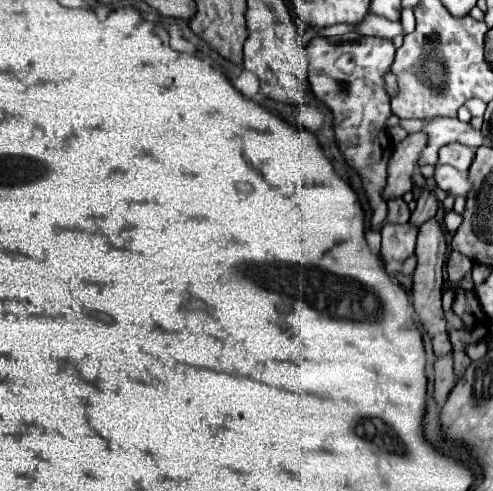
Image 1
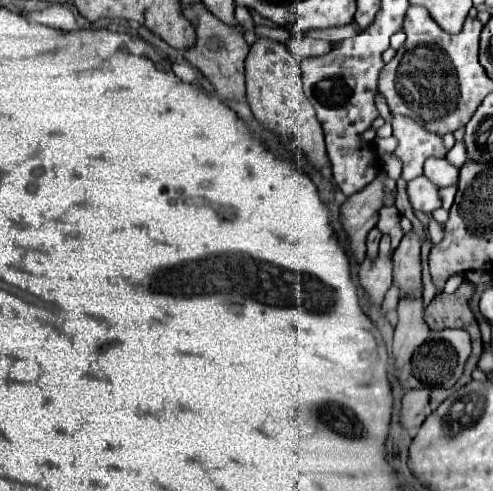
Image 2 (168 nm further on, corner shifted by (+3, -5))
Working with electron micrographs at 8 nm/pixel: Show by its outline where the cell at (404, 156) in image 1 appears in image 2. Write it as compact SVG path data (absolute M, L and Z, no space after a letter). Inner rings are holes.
M382 174L382 178L378 176L374 182L370 182L362 192L346 198L346 202L340 208L340 224L348 236L348 244L352 250L352 256L356 260L356 264L360 264L364 260L364 252L366 252L366 234L376 226L378 222L378 210L384 206L382 198L384 198L384 184L382 180L386 178L386 174Z

